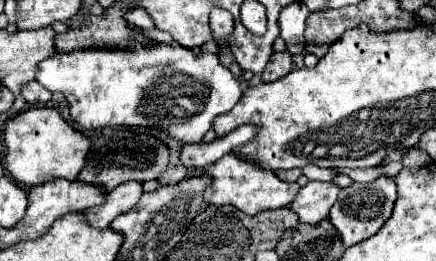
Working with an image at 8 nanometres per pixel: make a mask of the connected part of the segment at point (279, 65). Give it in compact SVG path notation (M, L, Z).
M273 52L261 78L265 82L273 82L273 80L285 76L291 70L291 64L293 64L293 56L289 52Z

